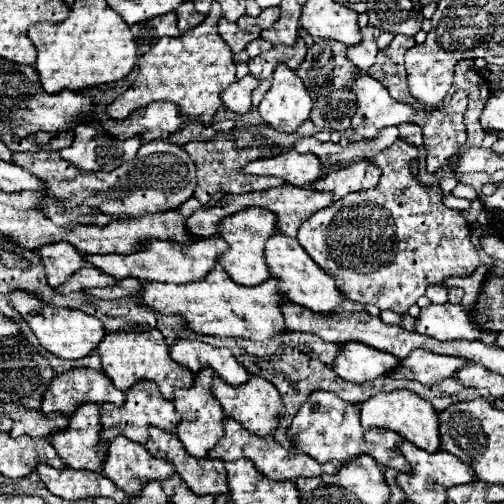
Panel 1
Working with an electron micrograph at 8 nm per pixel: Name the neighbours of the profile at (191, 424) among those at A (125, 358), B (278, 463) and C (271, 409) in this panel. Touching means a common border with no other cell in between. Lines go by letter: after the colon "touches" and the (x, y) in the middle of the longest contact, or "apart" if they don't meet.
A: touches (183, 387)
B: touches (220, 437)
C: touches (216, 399)

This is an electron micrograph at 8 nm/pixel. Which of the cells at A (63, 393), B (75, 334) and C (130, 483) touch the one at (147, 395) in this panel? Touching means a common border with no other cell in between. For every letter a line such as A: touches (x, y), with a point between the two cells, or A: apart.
A: touches (113, 403)
B: apart
C: touches (127, 439)

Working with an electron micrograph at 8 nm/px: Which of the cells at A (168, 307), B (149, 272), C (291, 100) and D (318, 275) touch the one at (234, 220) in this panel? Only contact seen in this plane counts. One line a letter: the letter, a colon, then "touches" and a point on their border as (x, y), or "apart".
A: touches (239, 283)
B: touches (227, 246)
C: apart
D: touches (264, 255)

